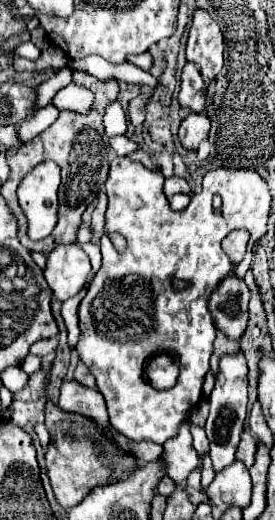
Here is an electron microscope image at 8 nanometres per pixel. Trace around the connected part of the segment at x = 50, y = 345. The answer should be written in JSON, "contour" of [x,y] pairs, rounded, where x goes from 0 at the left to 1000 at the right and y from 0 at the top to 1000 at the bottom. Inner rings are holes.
{"contour":[[[175,650],[175,654],[145,654],[145,658],[124,658],[109,665],[109,681],[124,685],[175,685],[182,677],[196,677],[211,665],[211,650]]]}

